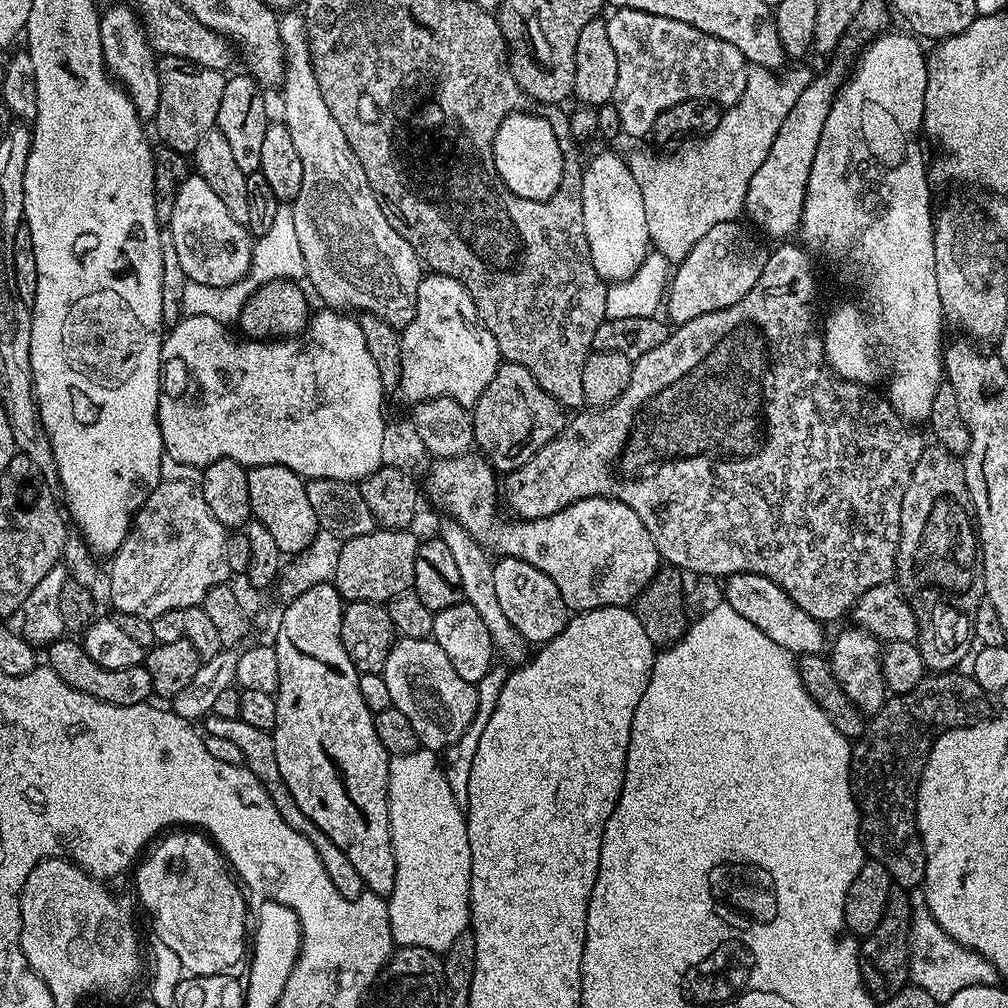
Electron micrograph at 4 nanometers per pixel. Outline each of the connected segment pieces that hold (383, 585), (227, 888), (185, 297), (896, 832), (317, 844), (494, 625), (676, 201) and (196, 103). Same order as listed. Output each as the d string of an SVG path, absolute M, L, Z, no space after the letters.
M375 530L363 534L362 537L343 541L334 583L345 601L365 600L379 604L393 600L396 596L401 596L403 592L409 591L414 582L414 558L418 543L418 536L414 533L415 531L412 530Z
M176 830L168 835L147 851L144 862L135 869L136 894L154 922L157 941L178 956L183 971L189 975L239 977L248 956L245 893L211 837L198 830Z
M282 204L278 210L278 215L274 217L274 226L270 226L270 230L265 236L255 237L252 246L250 270L246 273L243 280L239 280L225 288L202 286L202 282L188 280L182 290L180 311L184 316L214 318L225 326L232 326L239 321L246 302L254 293L276 280L296 282L303 276L304 259L302 258L302 245L298 243L298 234L294 227L294 214L289 205Z
M934 672L925 675L914 690L906 694L889 695L888 701L867 721L866 731L852 744L852 795L855 796L860 810L860 838L864 851L871 859L882 862L890 874L893 885L905 890L923 885L926 874L926 854L920 841L920 831L916 825L916 791L920 785L920 776L924 773L924 764L932 749L932 741L941 732L952 728L965 728L980 724L989 719L989 693L978 686L971 674Z
M213 715L203 721L202 728L207 735L230 738L230 742L234 742L234 746L238 746L238 750L242 750L244 764L252 771L254 778L258 778L258 782L262 782L266 794L270 794L274 806L278 806L278 814L282 814L286 826L298 830L298 834L305 836L310 842L310 846L314 846L318 858L322 858L322 866L326 866L326 874L330 874L330 882L334 882L334 890L338 890L338 894L342 894L342 898L359 901L366 891L362 882L362 874L358 874L358 870L354 870L350 858L346 854L342 854L342 850L338 846L334 846L334 842L330 838L326 838L324 831L314 822L310 822L310 818L306 814L302 814L298 802L294 802L294 798L282 778L282 770L278 770L278 754L274 750L272 733L258 730L239 719L218 718Z
M443 519L438 532L439 539L446 542L446 546L453 555L454 562L457 563L458 574L461 575L462 588L464 592L465 603L474 606L474 610L482 617L482 622L491 632L492 645L500 650L505 661L512 661L513 664L521 663L526 657L528 643L514 630L509 624L509 620L501 612L498 600L495 597L493 561L487 552L487 549L481 547L477 540L469 532L457 523L456 520Z
M763 66L749 67L742 98L738 98L738 102L721 115L718 126L710 135L688 142L692 144L685 148L668 152L665 156L659 156L656 152L627 153L628 169L634 174L634 182L638 182L638 190L642 190L642 207L646 212L651 247L670 262L686 258L686 254L694 250L694 242L698 242L698 238L702 238L706 230L718 226L718 222L735 220L744 212L750 178L754 178L758 166L766 162L766 154L770 154L770 146L774 146L774 137L782 127L782 121L786 119L786 114L790 114L794 102L798 102L798 94L802 94L802 90L808 85L807 75L799 76L796 72L788 71L777 74Z
M165 56L159 61L160 101L154 117L159 143L185 154L195 153L198 142L216 128L218 106L222 102L225 73L198 66L189 60Z

